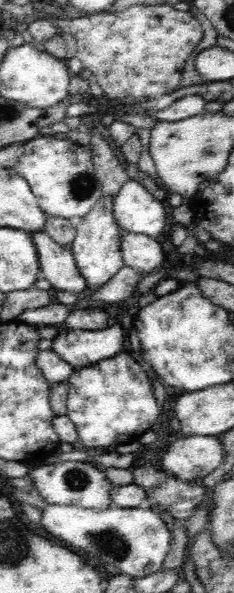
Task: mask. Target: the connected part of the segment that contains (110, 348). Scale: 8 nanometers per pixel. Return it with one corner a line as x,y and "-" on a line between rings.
115,324
104,330
64,329
52,340
52,350
75,369
120,354
127,330

